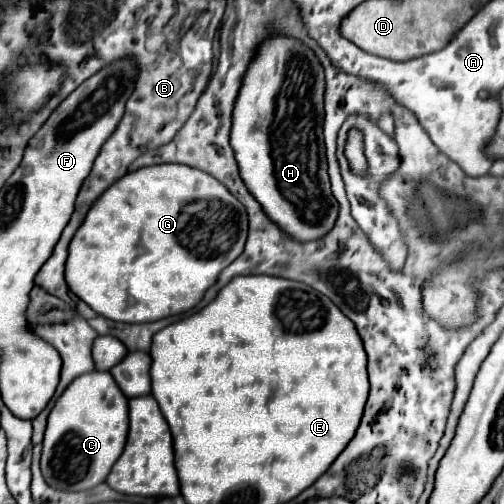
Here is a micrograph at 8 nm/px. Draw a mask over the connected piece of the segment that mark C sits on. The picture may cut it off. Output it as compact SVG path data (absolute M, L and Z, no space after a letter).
M89 372L81 374L81 378L75 378L67 390L61 394L61 398L55 402L45 430L43 440L43 454L41 454L41 472L49 486L59 490L89 490L89 486L97 486L105 482L105 474L109 474L109 466L117 462L121 456L121 450L125 446L127 430L129 430L129 414L127 414L127 398L117 390L117 384L113 382L113 376L109 372Z

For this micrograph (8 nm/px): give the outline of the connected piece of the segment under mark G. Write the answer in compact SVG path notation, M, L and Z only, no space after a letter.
M155 164L155 166L139 168L135 172L125 174L113 186L109 186L105 190L105 194L101 194L101 198L97 198L97 202L91 206L89 214L85 216L83 224L77 228L77 234L73 236L73 240L69 244L69 258L67 258L67 264L65 264L65 282L67 282L69 290L79 300L83 300L91 310L95 310L97 314L101 314L101 316L105 316L113 322L127 322L127 324L155 322L155 320L161 320L161 318L167 318L167 316L187 312L193 306L197 306L201 302L203 294L207 292L207 288L213 286L213 282L217 280L221 270L227 268L243 252L245 240L247 240L247 212L245 212L245 206L219 180L215 180L207 172L201 172L201 170L185 166L185 164Z

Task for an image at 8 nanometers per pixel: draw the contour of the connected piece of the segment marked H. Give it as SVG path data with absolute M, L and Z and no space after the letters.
M273 36L269 38L269 42L265 42L265 46L261 46L257 62L249 64L249 74L245 74L245 82L233 110L231 146L237 154L245 186L249 186L253 198L261 202L265 214L269 214L273 222L277 222L287 234L293 234L293 238L301 242L325 236L337 220L337 200L331 194L325 162L325 144L321 138L325 116L323 88L325 76L315 54L295 38Z

